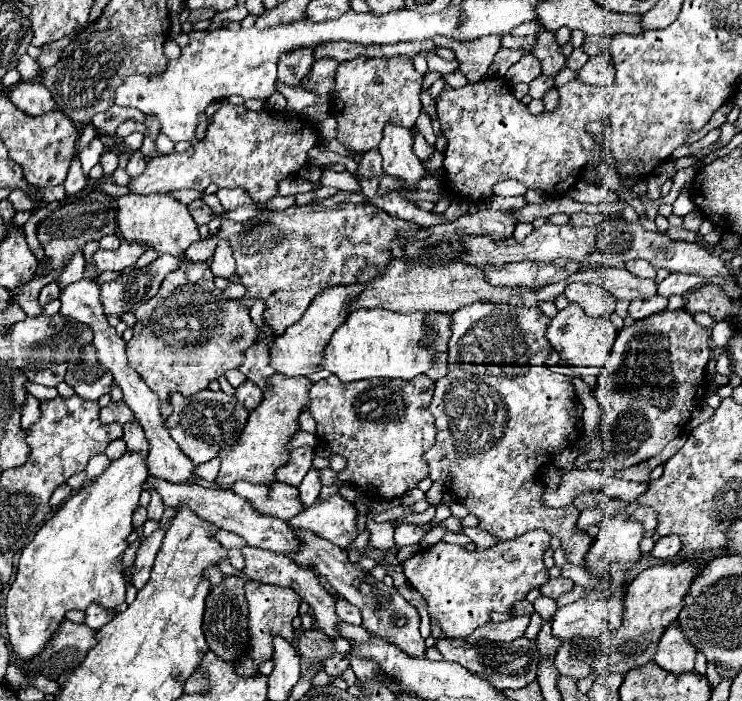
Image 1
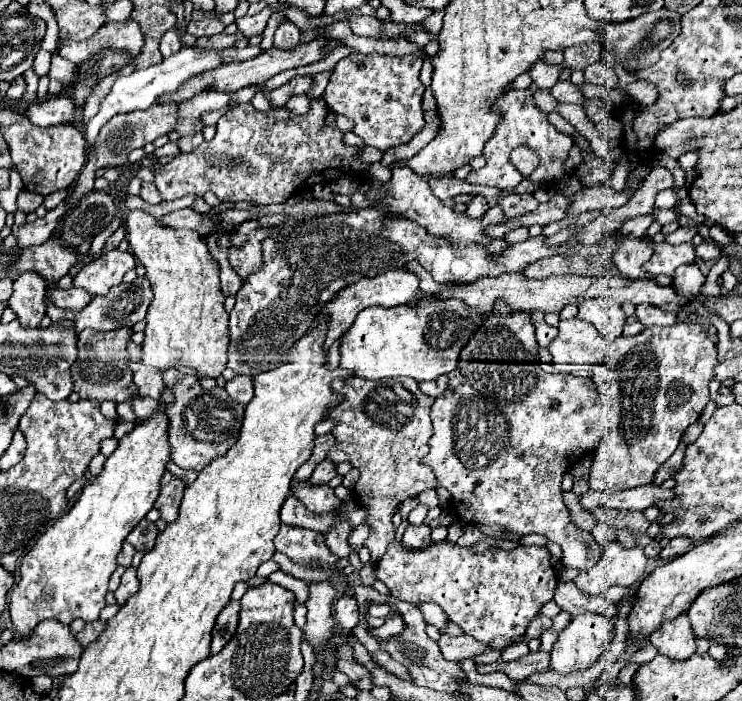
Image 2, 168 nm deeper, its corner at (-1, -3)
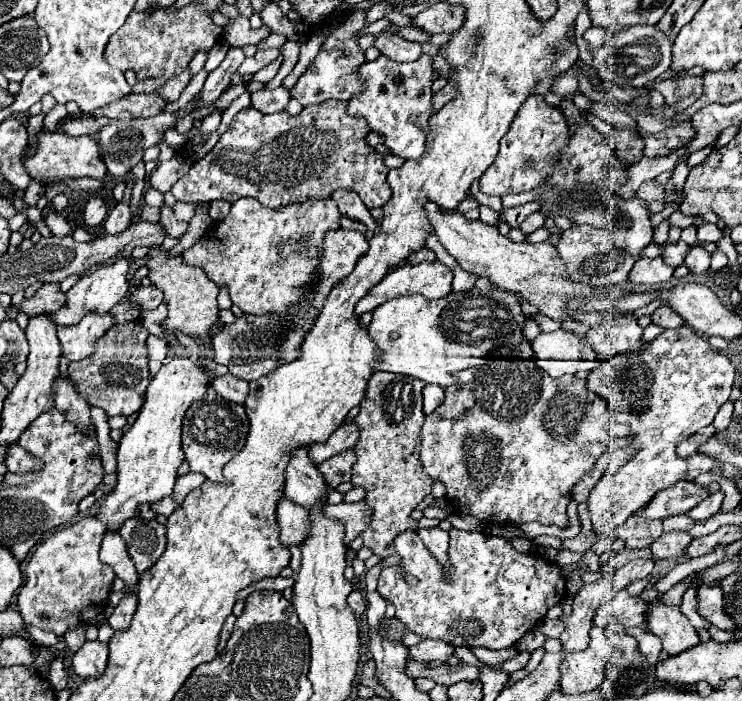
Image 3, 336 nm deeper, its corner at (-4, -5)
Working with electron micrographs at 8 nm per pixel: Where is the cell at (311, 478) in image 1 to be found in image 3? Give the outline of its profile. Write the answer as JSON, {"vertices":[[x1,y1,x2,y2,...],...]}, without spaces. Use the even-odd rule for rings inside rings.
{"vertices":[[344,450,344,452,336,454,332,460,326,460,324,464,320,464,318,470,324,476,326,484,330,488,336,488,338,484,350,480,350,470,352,470,354,462,356,462,354,452,352,450]]}

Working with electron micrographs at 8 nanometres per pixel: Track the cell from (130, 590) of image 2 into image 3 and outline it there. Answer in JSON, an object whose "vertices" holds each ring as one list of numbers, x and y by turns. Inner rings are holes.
{"vertices":[[128,592,128,596,124,596,120,600,120,604,114,608,112,616,108,618,108,624,114,630,124,630,130,624,130,620,132,620,132,614,136,610,136,604,138,604,138,596,132,594,132,592]]}

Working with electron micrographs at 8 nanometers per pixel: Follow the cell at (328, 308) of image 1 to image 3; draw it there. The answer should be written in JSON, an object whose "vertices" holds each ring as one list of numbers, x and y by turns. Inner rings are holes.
{"vertices":[[420,262,420,264,404,264,394,268,390,274,386,274,376,286,372,286,368,290,368,296,364,296,358,304,356,304,356,316,362,316,364,312,372,312,376,306,392,300,392,298,400,298,400,296,410,296,410,294,422,294,426,298,444,298,450,294,450,284,452,284,452,270,448,266,444,266,442,262]]}

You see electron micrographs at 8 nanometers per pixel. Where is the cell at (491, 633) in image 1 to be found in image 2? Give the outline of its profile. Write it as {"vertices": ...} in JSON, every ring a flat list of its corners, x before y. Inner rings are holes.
{"vertices":[[445,634,445,636,441,636,441,638,437,640,437,644,439,644,439,650,441,650,443,658,455,660,455,662,465,660,465,658,473,658,473,656,483,654,483,652,489,650,487,646,483,646,481,642,477,642,475,638,471,638,471,636,467,636,467,634,461,634,461,636,457,636,457,638]]}

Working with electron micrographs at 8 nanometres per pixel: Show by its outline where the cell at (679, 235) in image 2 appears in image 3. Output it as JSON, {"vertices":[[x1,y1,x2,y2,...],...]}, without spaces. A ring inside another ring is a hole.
{"vertices":[[700,224,698,226,698,242,718,242,722,238,720,228,716,224]]}

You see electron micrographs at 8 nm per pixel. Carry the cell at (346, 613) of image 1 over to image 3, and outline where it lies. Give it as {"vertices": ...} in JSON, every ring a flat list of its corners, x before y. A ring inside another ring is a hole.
{"vertices":[[352,590,352,594,348,596,348,606,352,608,352,612,356,616,362,616,366,612,366,600,364,600,360,590]]}

